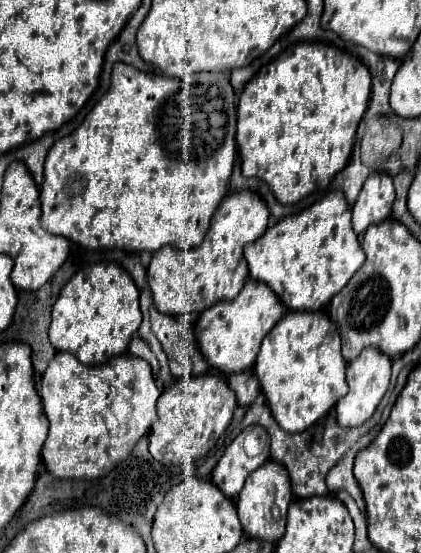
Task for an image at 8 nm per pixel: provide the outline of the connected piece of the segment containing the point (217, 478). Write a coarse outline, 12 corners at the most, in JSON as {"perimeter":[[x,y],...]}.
{"perimeter":[[254,426],[244,428],[212,470],[224,496],[236,498],[246,476],[270,456],[270,440],[258,454],[244,448]]}

